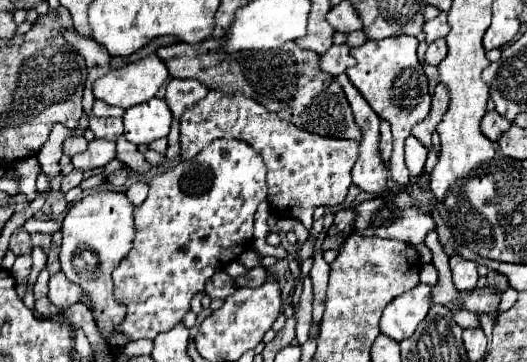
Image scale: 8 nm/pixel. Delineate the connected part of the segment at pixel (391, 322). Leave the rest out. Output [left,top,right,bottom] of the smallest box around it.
[381,284,431,340]

